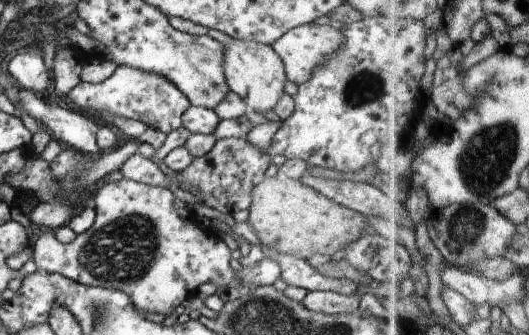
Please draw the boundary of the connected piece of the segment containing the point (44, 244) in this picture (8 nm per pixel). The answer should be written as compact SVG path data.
M128 179L105 183L92 196L95 220L87 232L77 236L67 244L60 243L55 230L47 228L33 247L33 261L37 267L48 273L59 273L81 284L102 286L127 293L137 309L144 313L169 315L182 301L196 295L202 283L212 282L218 291L228 287L240 289L228 244L215 232L206 233L198 228L196 215L186 203L176 198L168 187L146 185Z

